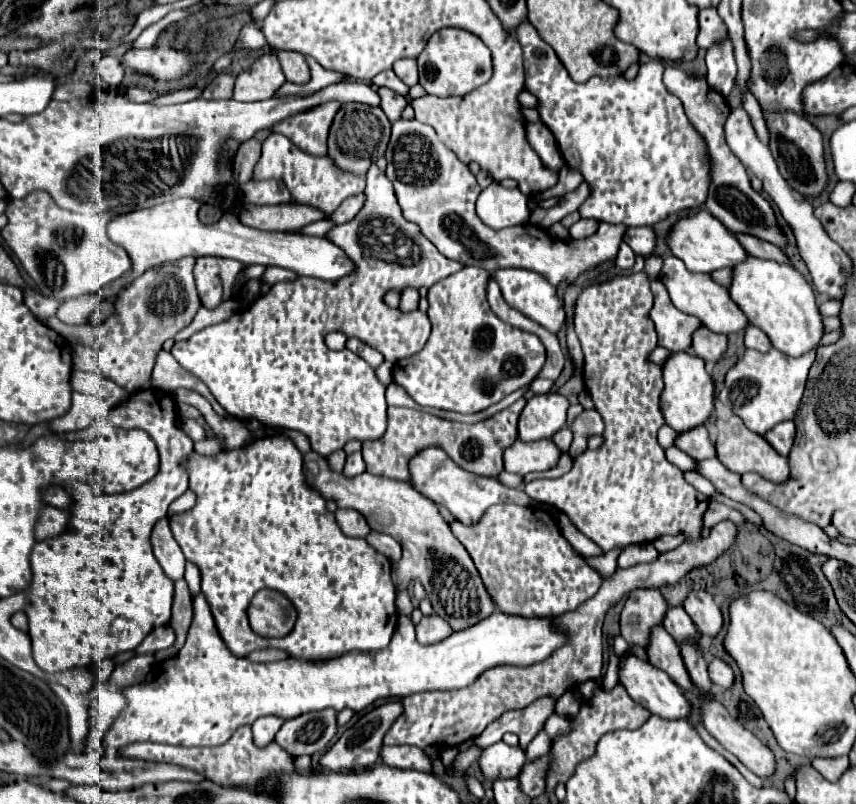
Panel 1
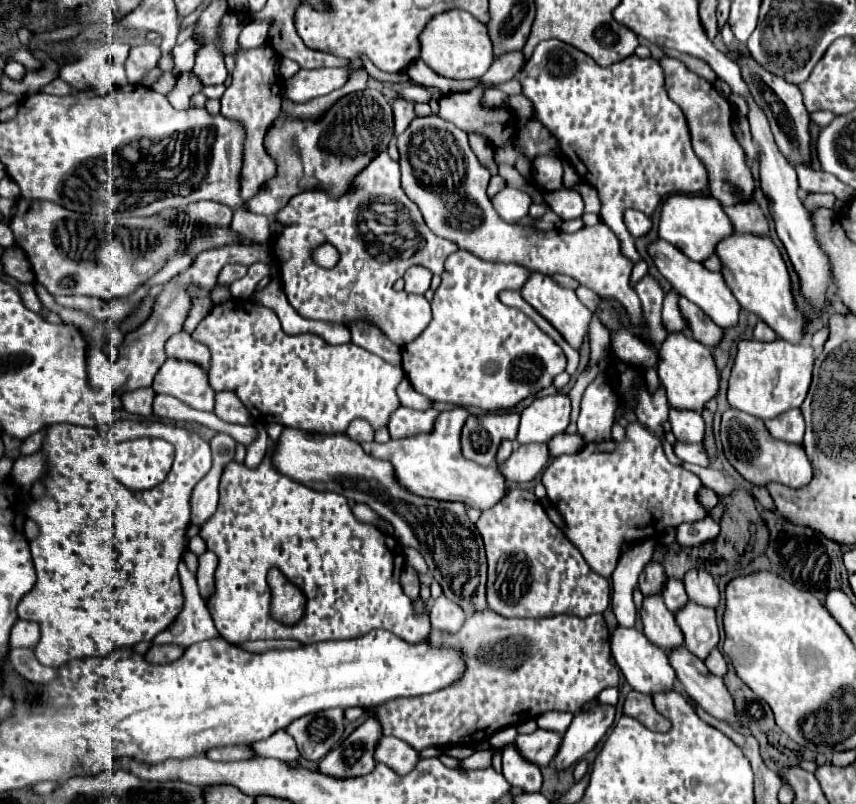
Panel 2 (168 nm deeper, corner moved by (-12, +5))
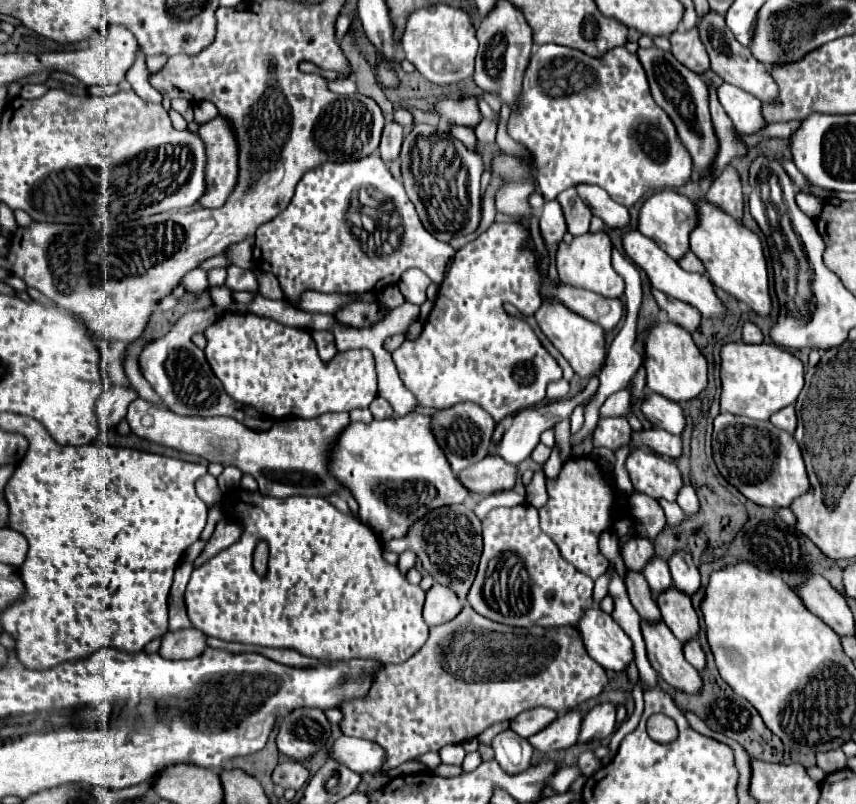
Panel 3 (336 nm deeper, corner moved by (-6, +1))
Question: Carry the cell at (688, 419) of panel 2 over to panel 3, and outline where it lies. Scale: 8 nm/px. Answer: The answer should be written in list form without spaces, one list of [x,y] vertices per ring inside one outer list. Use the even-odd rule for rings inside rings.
[[[645,393],[641,399],[641,413],[649,423],[653,423],[653,427],[661,427],[673,435],[681,435],[685,427],[681,405],[669,403],[669,399],[657,393]]]

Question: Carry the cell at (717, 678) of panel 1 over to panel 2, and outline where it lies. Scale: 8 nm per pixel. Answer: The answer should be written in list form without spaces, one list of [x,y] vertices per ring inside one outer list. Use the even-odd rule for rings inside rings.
[[[719,649],[705,659],[705,665],[707,665],[715,675],[719,675],[719,677],[723,677],[723,675],[727,673],[727,661],[725,661],[725,657],[721,655]]]

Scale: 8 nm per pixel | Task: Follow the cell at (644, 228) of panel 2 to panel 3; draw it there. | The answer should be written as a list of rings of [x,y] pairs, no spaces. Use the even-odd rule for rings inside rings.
[[[577,185],[575,187],[579,197],[585,201],[585,205],[591,209],[591,213],[599,219],[603,219],[603,223],[607,227],[625,227],[629,223],[629,213],[627,207],[615,203],[607,191],[603,191],[597,185]]]

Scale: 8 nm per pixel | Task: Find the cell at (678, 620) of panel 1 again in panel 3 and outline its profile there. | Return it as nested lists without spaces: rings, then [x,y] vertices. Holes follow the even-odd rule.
[[[653,557],[645,567],[643,567],[643,575],[653,591],[653,595],[659,595],[661,591],[665,591],[665,587],[671,587],[671,573],[667,567],[667,561],[661,557]]]

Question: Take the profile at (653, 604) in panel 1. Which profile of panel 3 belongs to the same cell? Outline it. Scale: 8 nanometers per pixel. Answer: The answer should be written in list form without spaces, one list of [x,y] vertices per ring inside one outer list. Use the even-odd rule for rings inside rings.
[[[633,537],[633,539],[623,543],[621,555],[623,555],[623,561],[625,561],[627,569],[641,571],[645,567],[645,563],[655,555],[655,551],[653,551],[651,539],[647,539],[647,537]]]

